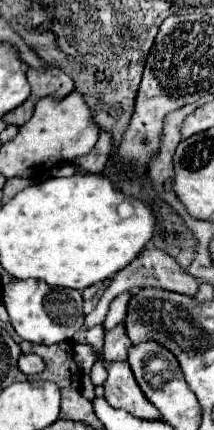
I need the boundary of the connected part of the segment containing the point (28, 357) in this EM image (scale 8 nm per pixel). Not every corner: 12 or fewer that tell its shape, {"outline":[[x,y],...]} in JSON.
{"outline":[[20,354],[18,366],[24,374],[38,374],[44,362],[36,354]]}

